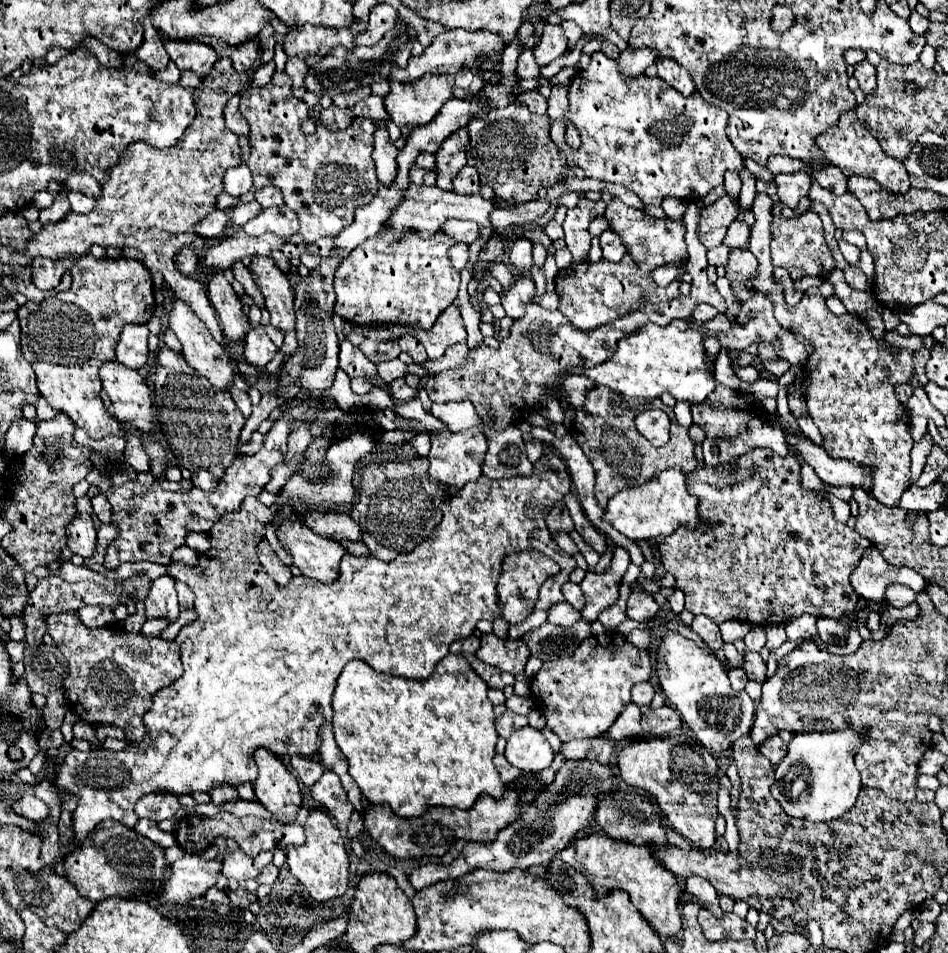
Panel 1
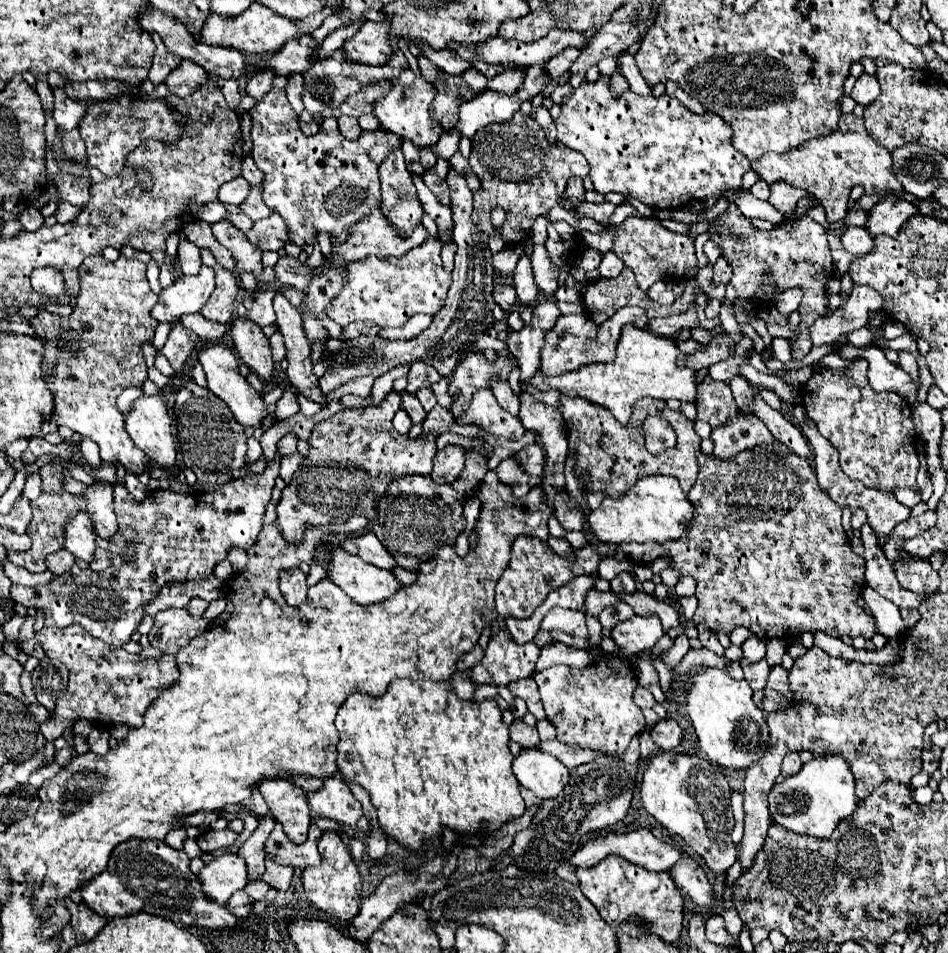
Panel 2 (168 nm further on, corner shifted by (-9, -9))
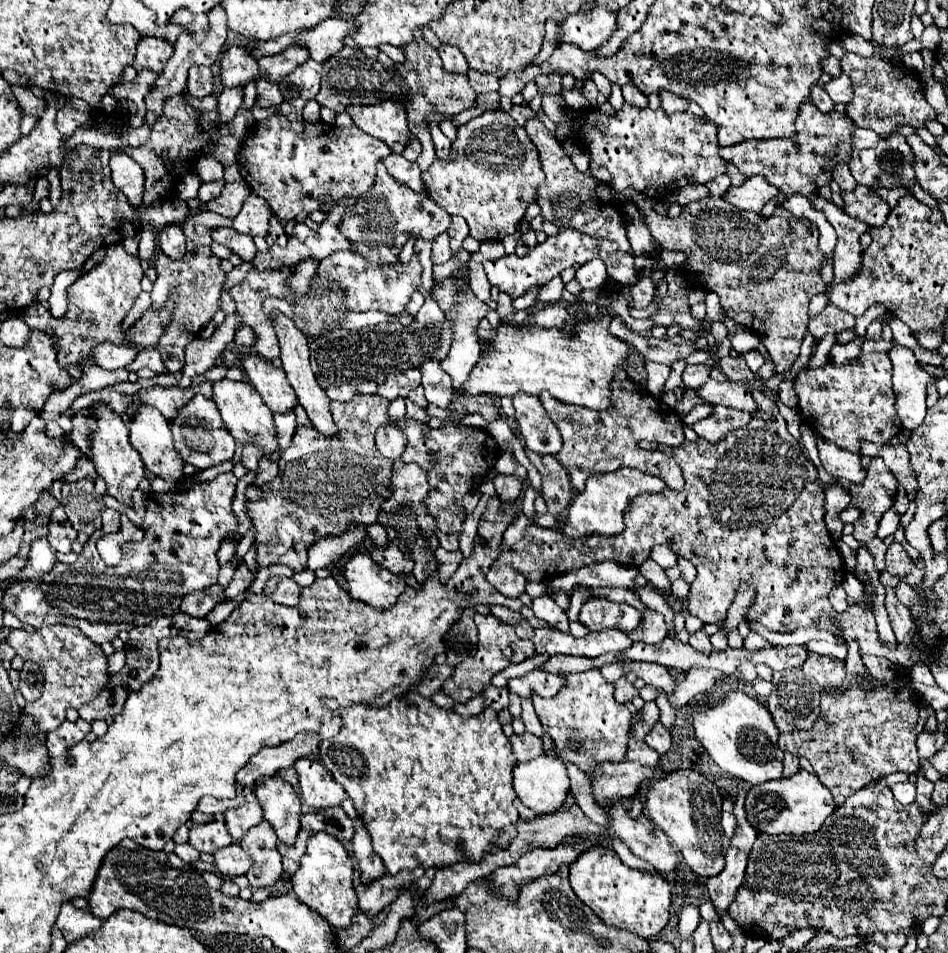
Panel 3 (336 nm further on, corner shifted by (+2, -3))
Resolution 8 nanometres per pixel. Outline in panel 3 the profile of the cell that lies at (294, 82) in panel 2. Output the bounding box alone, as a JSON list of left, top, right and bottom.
[257,79,283,107]

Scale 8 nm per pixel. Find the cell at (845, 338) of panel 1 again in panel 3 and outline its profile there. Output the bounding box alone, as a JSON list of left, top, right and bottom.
[795,352,901,453]

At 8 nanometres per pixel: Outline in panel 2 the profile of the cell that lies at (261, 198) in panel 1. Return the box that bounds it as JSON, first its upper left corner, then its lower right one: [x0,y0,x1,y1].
[240,187,274,221]

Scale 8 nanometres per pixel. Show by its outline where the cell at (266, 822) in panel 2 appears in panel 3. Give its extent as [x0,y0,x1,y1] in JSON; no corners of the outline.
[225,787,263,841]

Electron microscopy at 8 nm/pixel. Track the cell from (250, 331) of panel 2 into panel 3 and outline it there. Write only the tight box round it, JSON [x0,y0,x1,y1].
[243,353,297,413]

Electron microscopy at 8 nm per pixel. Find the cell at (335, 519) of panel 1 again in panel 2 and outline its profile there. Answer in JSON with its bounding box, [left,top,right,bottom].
[342,531,396,569]

